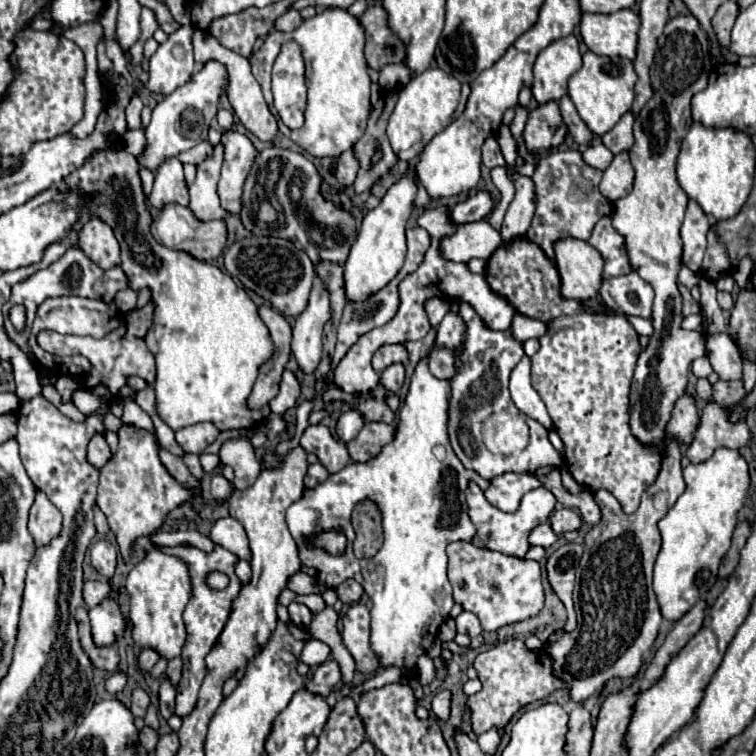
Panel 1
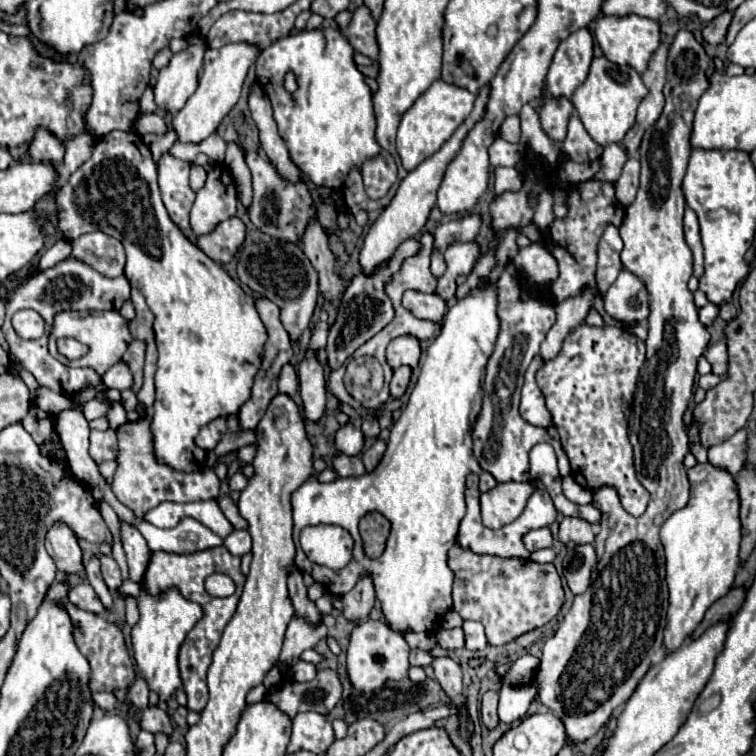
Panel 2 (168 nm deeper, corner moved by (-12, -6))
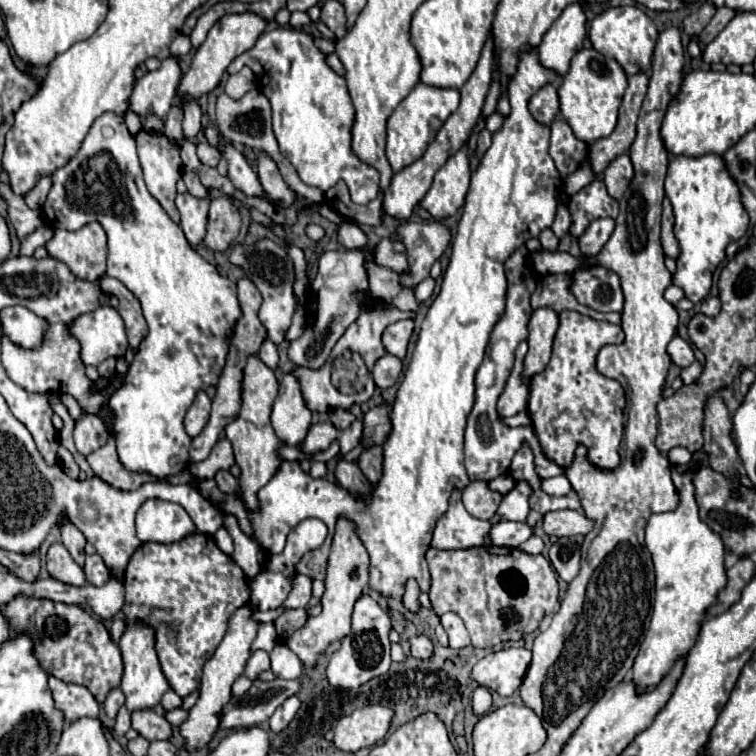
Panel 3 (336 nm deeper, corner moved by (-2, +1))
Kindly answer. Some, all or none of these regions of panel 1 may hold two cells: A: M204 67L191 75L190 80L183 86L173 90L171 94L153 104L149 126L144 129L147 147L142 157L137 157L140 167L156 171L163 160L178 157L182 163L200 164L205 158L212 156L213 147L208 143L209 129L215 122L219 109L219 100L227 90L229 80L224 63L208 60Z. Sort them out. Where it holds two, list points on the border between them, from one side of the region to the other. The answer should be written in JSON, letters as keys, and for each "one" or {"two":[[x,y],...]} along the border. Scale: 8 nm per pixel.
{"A":{"two":[[206,141],[202,140],[196,143],[182,151],[178,156]]}}

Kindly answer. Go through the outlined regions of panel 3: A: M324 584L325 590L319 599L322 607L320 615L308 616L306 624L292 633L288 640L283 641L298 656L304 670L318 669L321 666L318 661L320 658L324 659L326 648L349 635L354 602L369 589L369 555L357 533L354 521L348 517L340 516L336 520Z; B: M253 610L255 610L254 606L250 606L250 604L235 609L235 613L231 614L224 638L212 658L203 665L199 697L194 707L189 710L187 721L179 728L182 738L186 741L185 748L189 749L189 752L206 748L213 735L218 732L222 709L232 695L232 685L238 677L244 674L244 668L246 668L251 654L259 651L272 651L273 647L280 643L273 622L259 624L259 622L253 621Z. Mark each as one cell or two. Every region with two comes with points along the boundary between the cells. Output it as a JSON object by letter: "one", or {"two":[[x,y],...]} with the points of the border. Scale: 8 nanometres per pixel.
{"A":"one","B":{"two":[[259,624],[250,644],[251,653]]}}

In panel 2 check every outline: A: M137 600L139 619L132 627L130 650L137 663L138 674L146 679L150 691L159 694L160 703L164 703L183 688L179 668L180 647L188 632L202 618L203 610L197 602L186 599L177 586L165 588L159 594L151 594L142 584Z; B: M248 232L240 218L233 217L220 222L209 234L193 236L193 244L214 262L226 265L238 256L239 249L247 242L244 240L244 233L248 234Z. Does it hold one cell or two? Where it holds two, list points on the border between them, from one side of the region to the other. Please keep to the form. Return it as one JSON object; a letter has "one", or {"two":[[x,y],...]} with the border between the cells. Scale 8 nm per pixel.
{"A":"one","B":"one"}

